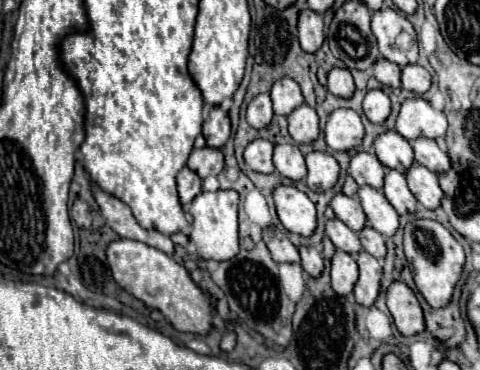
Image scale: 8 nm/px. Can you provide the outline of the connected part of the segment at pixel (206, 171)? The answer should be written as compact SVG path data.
M204 146L204 148L194 150L190 154L188 166L192 166L192 170L196 170L200 174L200 178L206 178L210 174L220 174L224 170L224 154L222 154L222 148Z

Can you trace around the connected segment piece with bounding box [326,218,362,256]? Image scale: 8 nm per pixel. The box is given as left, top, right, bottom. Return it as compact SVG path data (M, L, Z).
M338 218L328 220L326 224L326 236L334 242L334 246L342 252L348 252L352 256L356 256L362 250L362 244L358 242L358 234L354 230L350 230L344 222L340 222Z

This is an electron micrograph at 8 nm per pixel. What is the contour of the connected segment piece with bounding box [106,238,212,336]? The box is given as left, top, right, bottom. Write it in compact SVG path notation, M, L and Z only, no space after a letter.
M118 238L112 240L106 248L108 266L118 286L126 292L142 300L148 308L160 310L176 330L192 332L192 334L208 334L212 328L212 300L206 292L202 292L190 278L184 266L180 266L168 254L136 240Z

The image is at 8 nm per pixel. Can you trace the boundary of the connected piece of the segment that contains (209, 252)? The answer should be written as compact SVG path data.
M216 190L202 192L190 204L192 232L190 242L196 244L196 254L202 260L230 260L238 254L238 192L236 190Z

